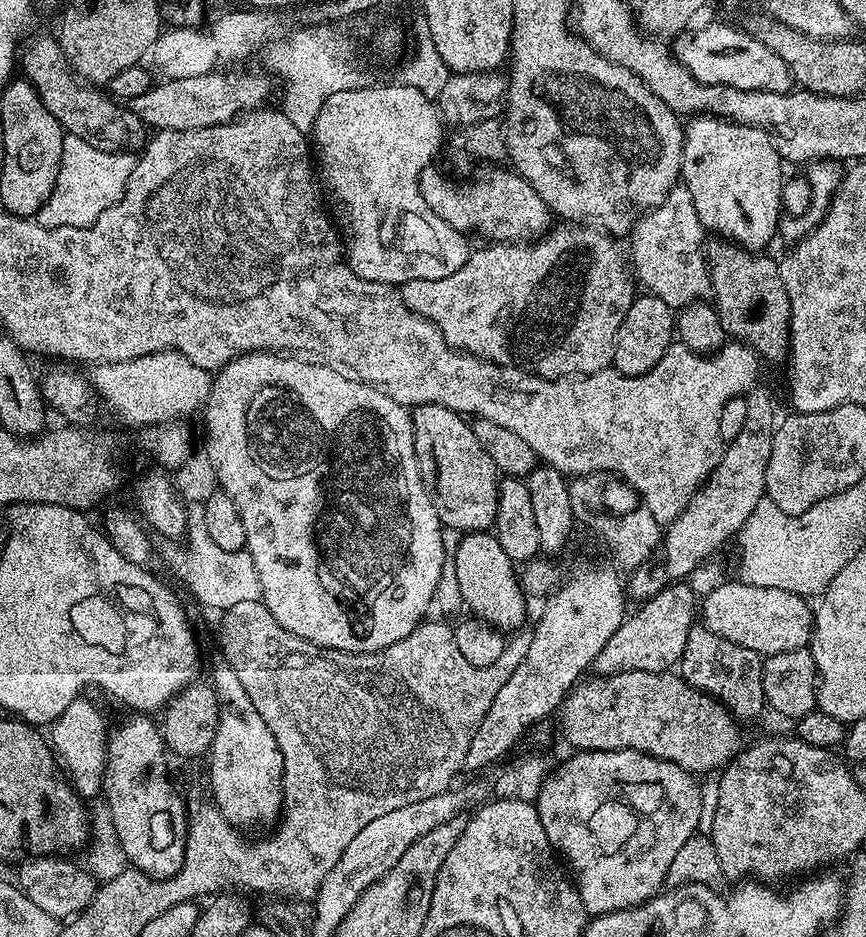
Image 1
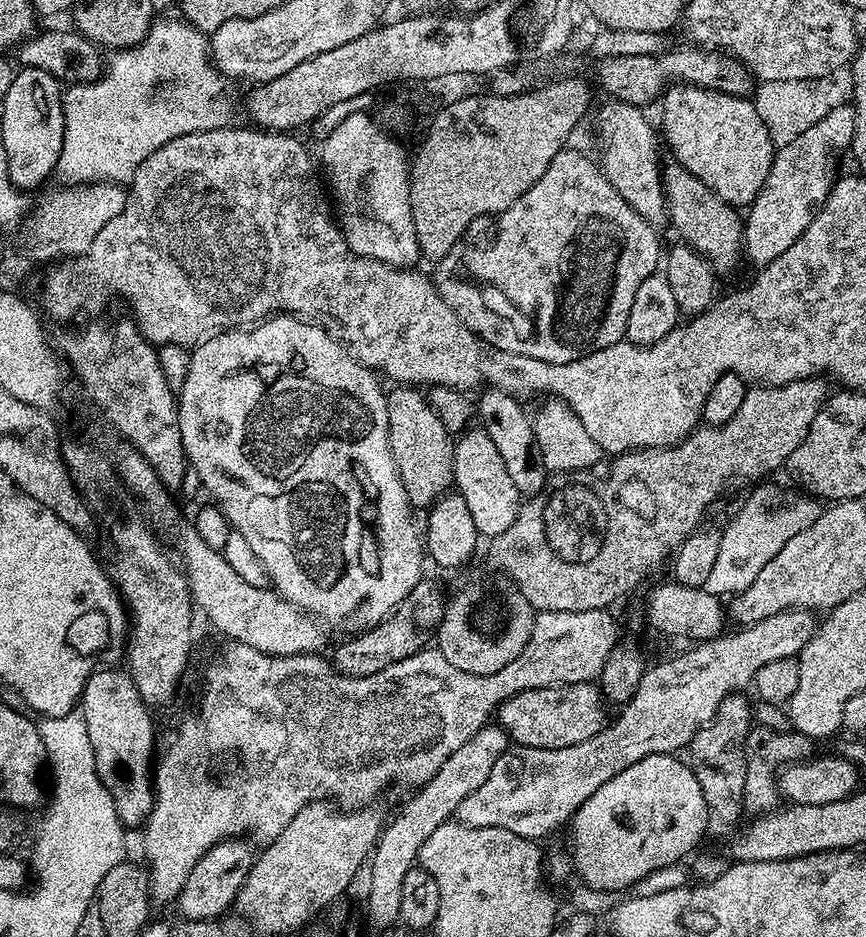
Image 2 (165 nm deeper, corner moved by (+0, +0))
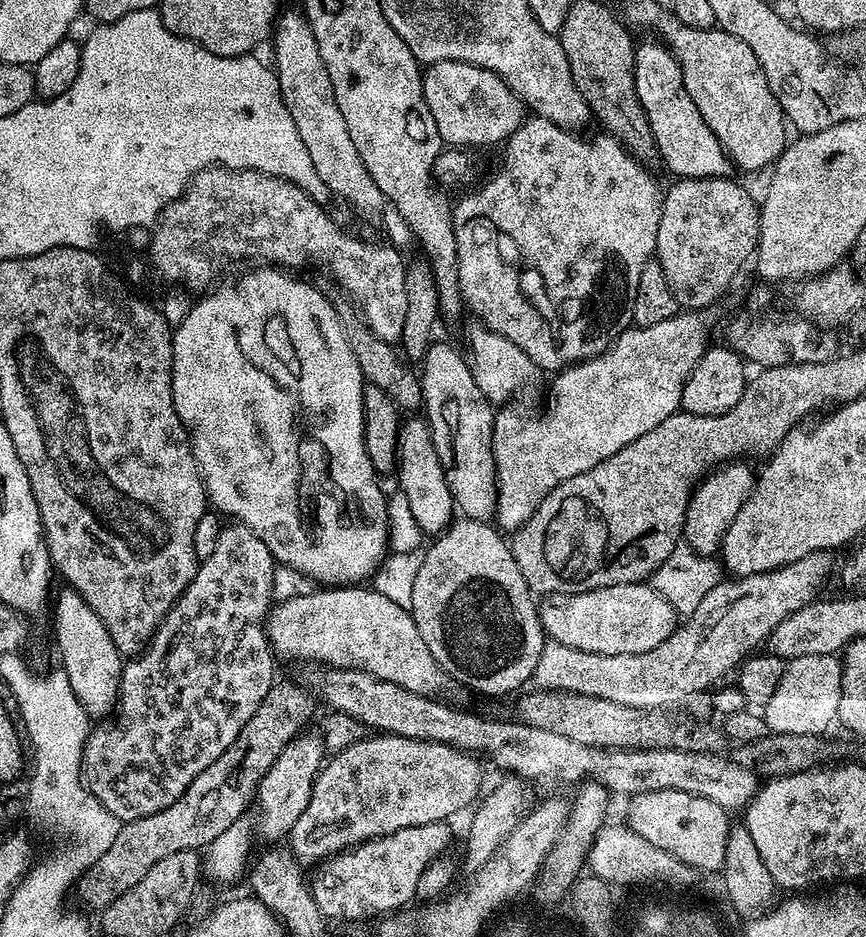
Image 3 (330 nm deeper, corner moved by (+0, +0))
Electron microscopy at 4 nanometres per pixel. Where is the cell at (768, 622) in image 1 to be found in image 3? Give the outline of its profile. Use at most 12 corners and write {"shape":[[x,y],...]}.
{"shape":[[647,583],[539,605],[549,641],[646,654],[677,609]]}

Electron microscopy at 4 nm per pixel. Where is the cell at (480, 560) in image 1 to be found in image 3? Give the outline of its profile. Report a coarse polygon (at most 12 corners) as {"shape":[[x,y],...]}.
{"shape":[[405,419],[394,476],[421,533],[454,509],[427,419]]}

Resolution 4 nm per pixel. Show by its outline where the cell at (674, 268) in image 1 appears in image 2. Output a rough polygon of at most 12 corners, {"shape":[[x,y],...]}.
{"shape":[[635,104],[596,116],[598,167],[638,215],[666,220],[658,132]]}

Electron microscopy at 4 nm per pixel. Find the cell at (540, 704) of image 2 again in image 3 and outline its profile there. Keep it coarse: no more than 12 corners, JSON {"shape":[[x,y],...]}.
{"shape":[[371,586],[279,601],[277,657],[466,695],[411,611]]}

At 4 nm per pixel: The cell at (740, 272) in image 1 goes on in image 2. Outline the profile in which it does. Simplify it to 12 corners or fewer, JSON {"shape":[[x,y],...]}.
{"shape":[[678,162],[666,216],[717,274],[742,261],[741,213]]}

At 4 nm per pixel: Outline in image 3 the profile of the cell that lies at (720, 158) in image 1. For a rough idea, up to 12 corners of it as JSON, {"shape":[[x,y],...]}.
{"shape":[[637,47],[634,86],[676,178],[734,168],[671,48]]}

